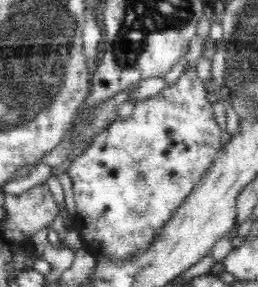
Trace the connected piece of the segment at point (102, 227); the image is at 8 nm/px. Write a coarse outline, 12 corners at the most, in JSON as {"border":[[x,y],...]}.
{"border":[[195,65],[69,166],[96,258],[154,240],[222,149]]}

